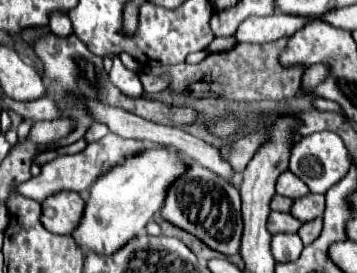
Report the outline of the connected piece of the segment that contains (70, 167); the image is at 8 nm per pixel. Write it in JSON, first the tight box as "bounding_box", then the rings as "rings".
{"bounding_box":[19,133,145,201],"rings":[[[109,133],[107,137],[93,141],[85,147],[85,151],[77,153],[77,155],[59,155],[53,161],[45,163],[41,167],[41,173],[37,177],[31,177],[29,181],[25,181],[23,185],[19,185],[19,193],[25,197],[31,197],[35,201],[43,201],[45,197],[59,193],[63,189],[67,191],[85,191],[89,189],[97,177],[101,177],[103,173],[107,173],[109,169],[113,169],[115,165],[119,165],[121,161],[125,161],[127,157],[135,155],[135,153],[143,153],[145,145],[141,141],[135,139],[123,139],[123,137],[115,137],[113,133]]]}

